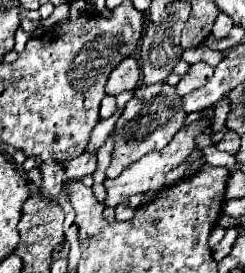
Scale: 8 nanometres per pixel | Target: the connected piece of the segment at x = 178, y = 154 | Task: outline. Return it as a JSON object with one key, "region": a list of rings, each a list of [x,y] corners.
{"region":[[[194,122],[192,126],[188,128],[182,128],[174,138],[172,142],[164,148],[164,150],[158,150],[158,152],[148,152],[144,158],[136,160],[132,166],[128,166],[120,178],[106,178],[104,180],[104,188],[106,188],[106,206],[118,206],[120,200],[132,196],[132,194],[140,194],[140,192],[150,192],[150,190],[162,190],[166,186],[166,174],[170,170],[174,170],[176,166],[184,164],[186,158],[190,156],[190,152],[196,148],[196,136],[200,134],[200,122]]]}

